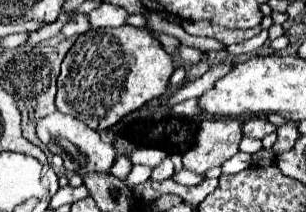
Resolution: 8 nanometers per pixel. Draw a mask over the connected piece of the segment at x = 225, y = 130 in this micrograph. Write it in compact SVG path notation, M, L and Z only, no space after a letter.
M220 117L220 119L210 119L204 121L198 129L198 137L196 137L196 145L184 153L184 167L198 171L198 173L206 173L210 167L214 165L222 165L224 161L228 161L232 155L238 153L238 145L242 139L242 119L234 119L234 117Z

